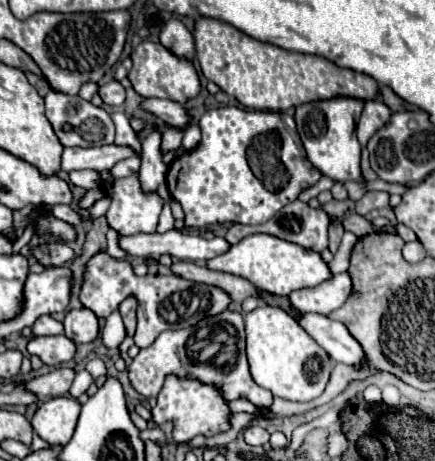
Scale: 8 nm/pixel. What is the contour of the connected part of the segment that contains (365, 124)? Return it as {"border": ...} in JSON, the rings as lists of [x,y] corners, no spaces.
{"border":[[[366,101],[364,103],[364,111],[362,117],[356,125],[356,133],[358,133],[358,141],[360,145],[366,145],[370,141],[370,137],[386,125],[390,117],[390,109],[382,103],[382,101]]]}

